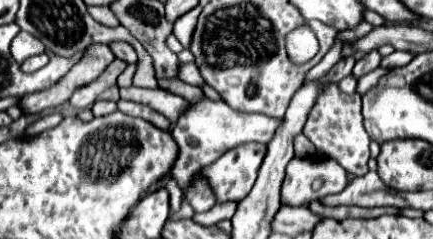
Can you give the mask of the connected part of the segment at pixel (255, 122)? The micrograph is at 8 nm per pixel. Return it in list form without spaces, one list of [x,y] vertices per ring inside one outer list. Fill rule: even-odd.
[[[203,99],[199,103],[191,103],[187,109],[187,115],[181,115],[175,123],[173,137],[179,145],[179,157],[175,161],[175,167],[171,169],[171,177],[177,179],[179,187],[187,187],[187,179],[191,179],[197,171],[211,165],[223,151],[241,145],[241,143],[269,143],[277,131],[277,127],[283,123],[283,119],[275,119],[269,115],[259,113],[243,113],[227,107],[225,101],[211,101]]]

